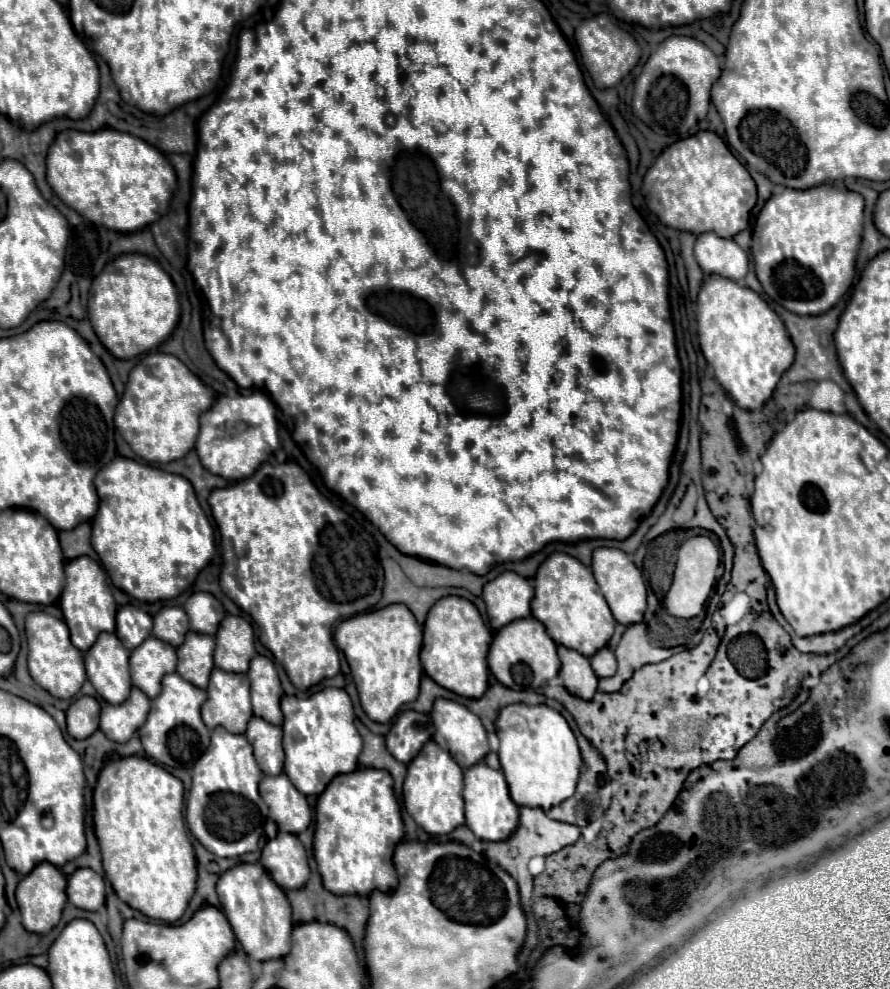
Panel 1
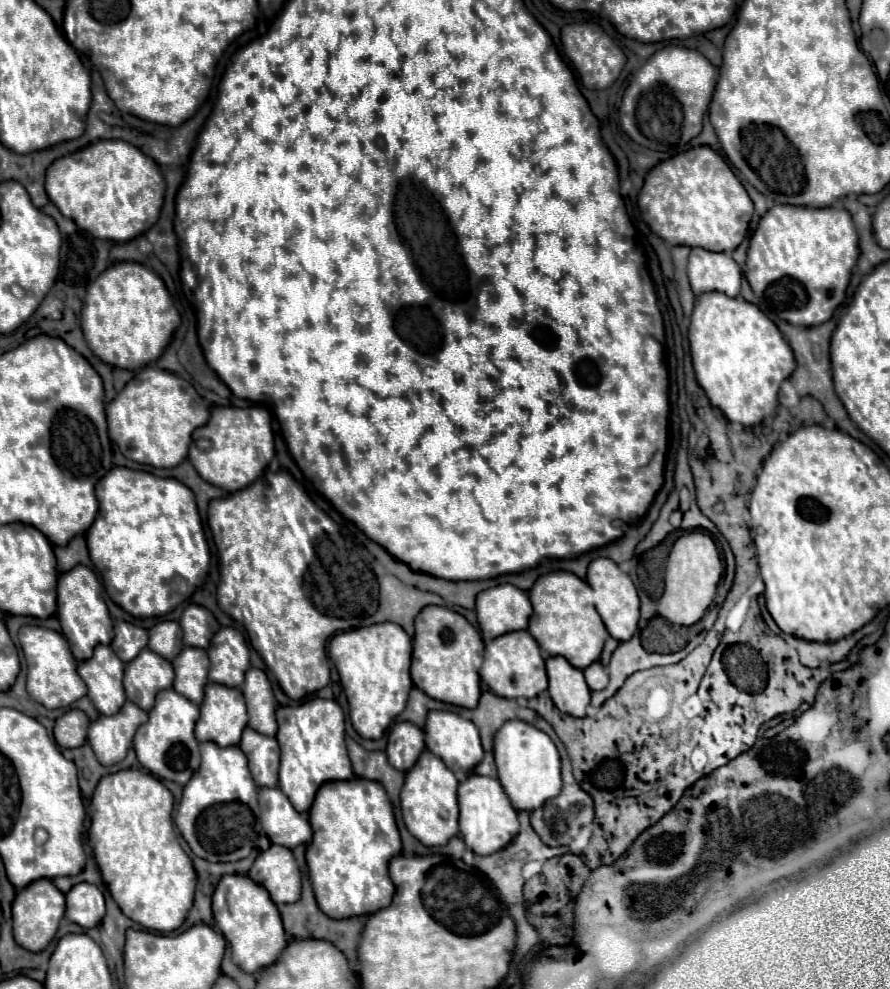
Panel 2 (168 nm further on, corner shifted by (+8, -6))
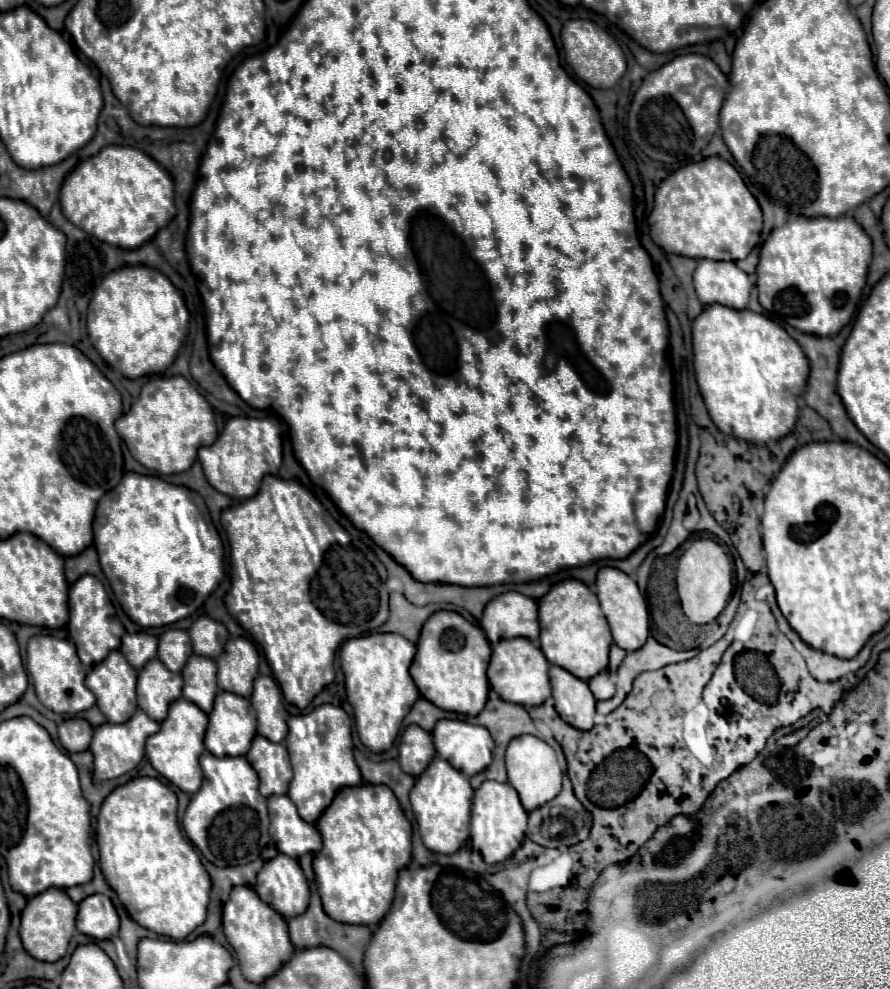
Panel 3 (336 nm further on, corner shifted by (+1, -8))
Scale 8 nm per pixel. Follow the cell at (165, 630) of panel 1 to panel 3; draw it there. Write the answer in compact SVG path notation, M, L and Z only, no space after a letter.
M168 629L166 633L160 635L158 643L158 659L166 663L166 667L174 673L180 673L182 667L186 665L186 659L192 655L192 643L186 631L182 629Z

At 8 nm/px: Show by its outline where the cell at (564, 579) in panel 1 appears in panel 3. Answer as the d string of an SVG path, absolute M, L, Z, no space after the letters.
M566 579L554 585L540 601L540 649L546 659L582 681L590 681L598 671L608 667L608 649L612 645L612 635L602 615L598 597L576 579Z

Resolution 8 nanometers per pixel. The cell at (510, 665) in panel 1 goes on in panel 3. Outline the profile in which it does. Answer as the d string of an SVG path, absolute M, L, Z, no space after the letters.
M504 639L498 643L492 651L490 667L488 667L488 681L490 687L508 703L516 703L522 707L536 707L542 705L552 689L550 689L550 679L548 679L548 661L542 655L540 647L534 645L530 639Z

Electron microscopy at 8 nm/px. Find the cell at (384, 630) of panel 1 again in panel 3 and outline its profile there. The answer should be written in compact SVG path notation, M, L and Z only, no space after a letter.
M374 633L358 639L346 639L340 647L340 665L346 677L346 695L354 709L356 731L364 747L374 753L388 751L400 731L402 719L420 697L408 667L416 645L396 633Z

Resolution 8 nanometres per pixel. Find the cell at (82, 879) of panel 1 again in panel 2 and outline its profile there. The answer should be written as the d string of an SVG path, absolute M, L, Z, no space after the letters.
M77 883L71 887L67 897L67 911L65 917L81 927L95 927L99 925L101 917L105 915L105 899L103 893L91 883Z

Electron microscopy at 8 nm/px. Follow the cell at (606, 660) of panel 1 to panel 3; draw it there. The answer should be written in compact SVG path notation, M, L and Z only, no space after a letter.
M604 671L604 673L598 673L596 677L592 677L590 681L588 681L588 685L590 685L590 689L592 689L592 693L594 693L594 697L598 699L598 701L604 701L604 699L610 699L610 697L614 697L614 683L612 683L612 679L610 679L610 675Z

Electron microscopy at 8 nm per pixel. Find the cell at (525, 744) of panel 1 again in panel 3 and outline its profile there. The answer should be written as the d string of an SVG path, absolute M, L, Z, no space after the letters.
M522 735L510 741L506 749L506 771L508 771L508 783L518 791L520 803L526 811L534 811L534 807L548 803L560 791L562 771L558 767L556 753L548 743L544 743L534 735Z

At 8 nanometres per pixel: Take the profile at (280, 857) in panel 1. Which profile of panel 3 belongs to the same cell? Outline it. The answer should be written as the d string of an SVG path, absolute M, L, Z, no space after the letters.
M276 855L266 861L258 873L254 891L264 903L274 907L286 919L302 915L308 909L310 889L308 881L296 859L288 855Z

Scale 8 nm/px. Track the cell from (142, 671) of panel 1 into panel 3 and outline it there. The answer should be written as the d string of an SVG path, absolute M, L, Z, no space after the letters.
M152 659L138 673L138 707L154 721L166 719L166 711L174 699L182 697L182 675L172 673L160 659Z

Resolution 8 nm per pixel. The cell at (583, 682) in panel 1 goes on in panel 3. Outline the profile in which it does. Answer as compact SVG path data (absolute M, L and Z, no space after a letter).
M550 665L554 707L564 723L588 731L594 725L596 699L586 681L570 675L558 665Z

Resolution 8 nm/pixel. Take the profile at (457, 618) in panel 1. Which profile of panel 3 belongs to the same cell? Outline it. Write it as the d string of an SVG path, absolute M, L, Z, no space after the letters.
M436 611L422 627L418 651L410 665L410 675L424 699L444 711L464 713L476 717L486 705L488 679L486 669L490 661L490 643L484 631L468 623L460 613Z

